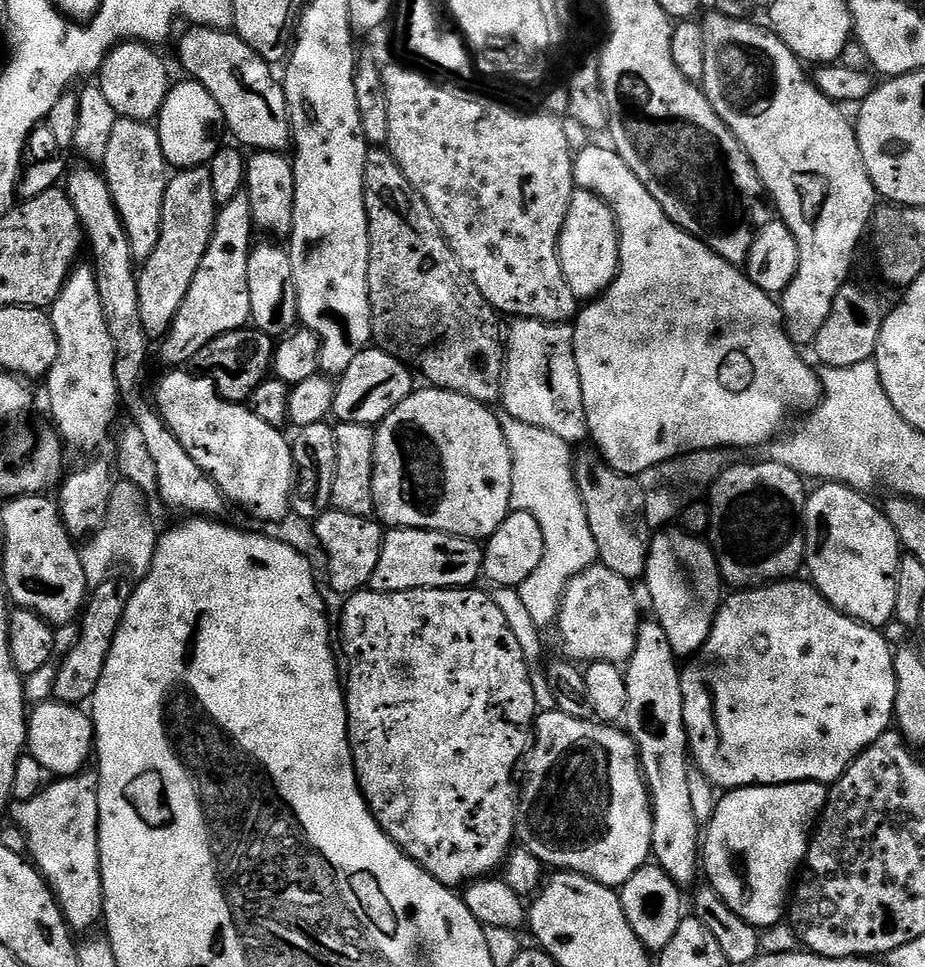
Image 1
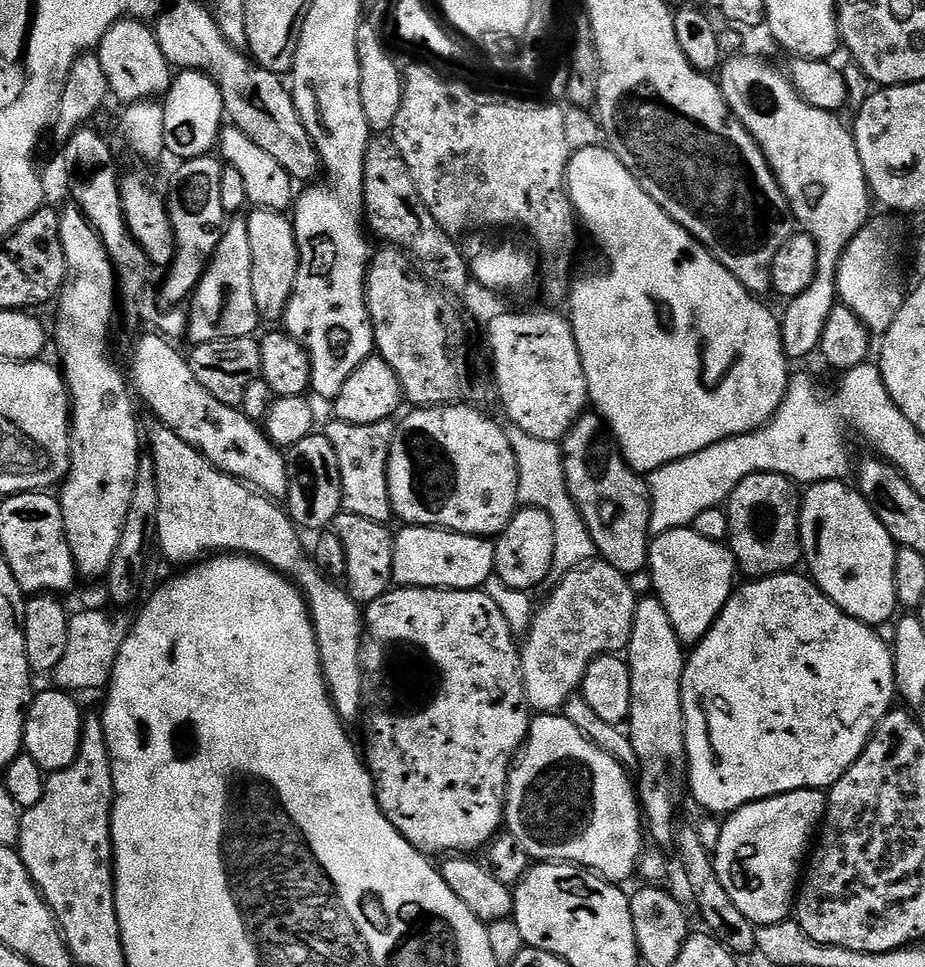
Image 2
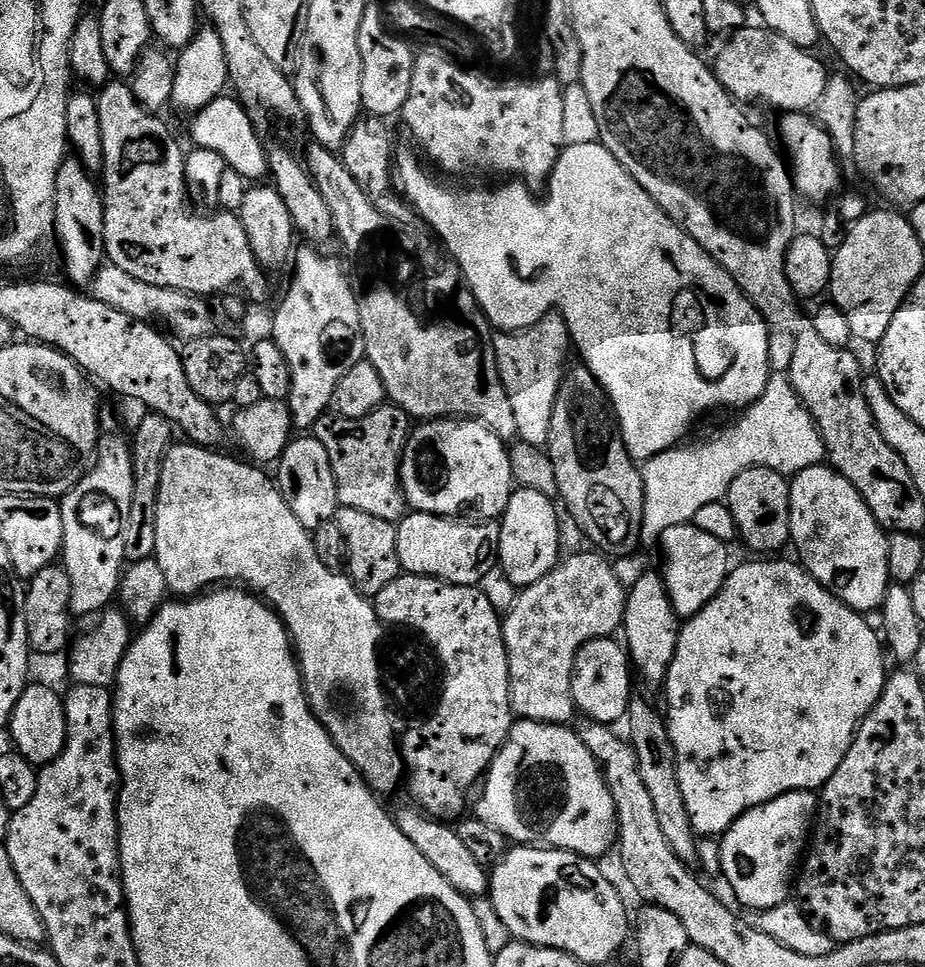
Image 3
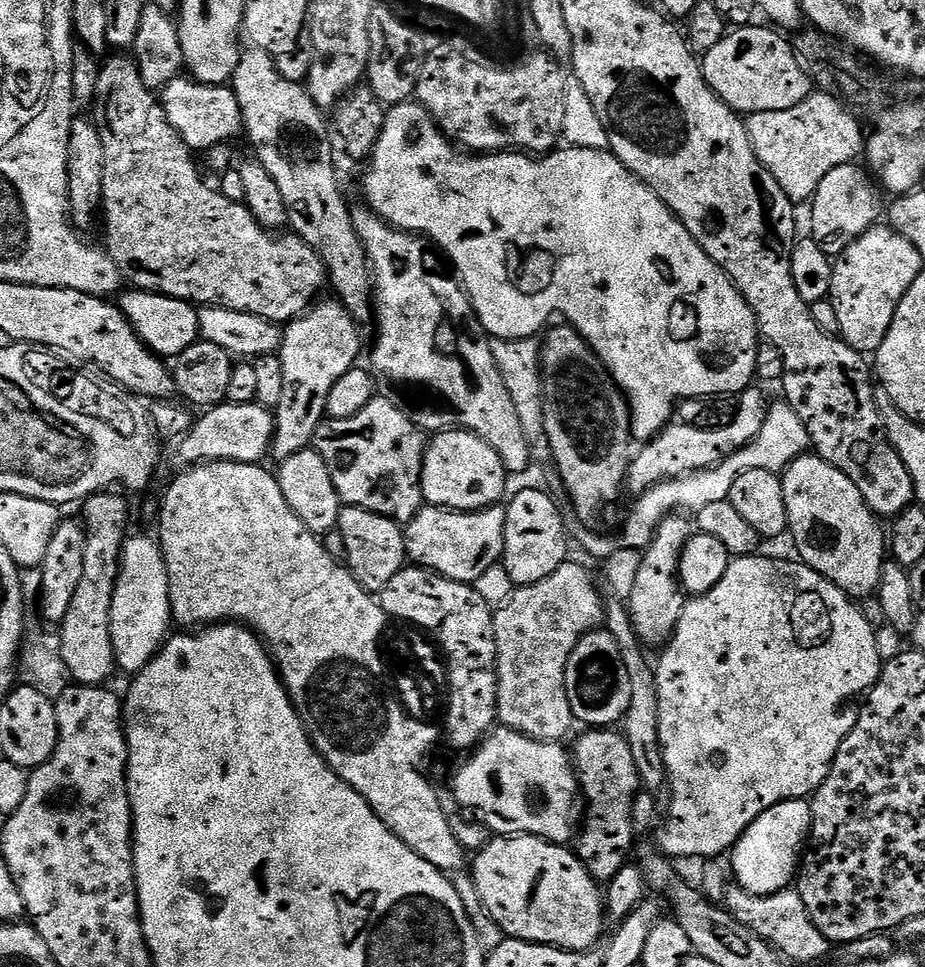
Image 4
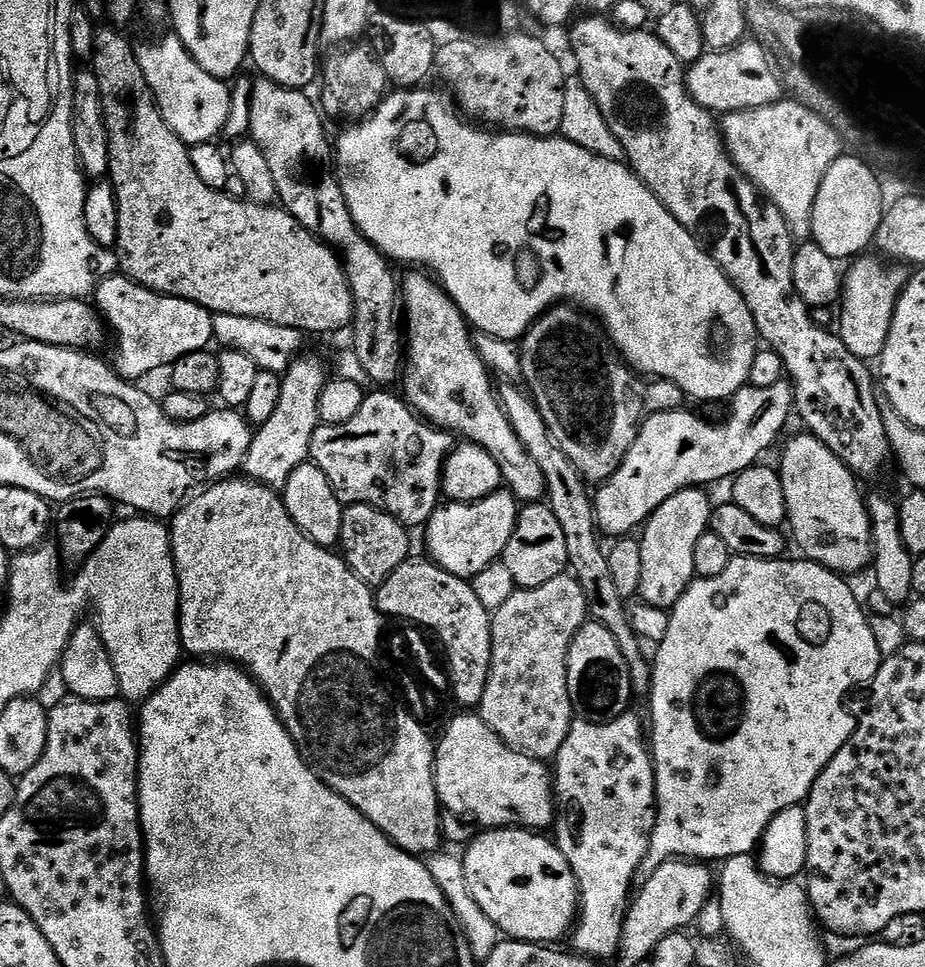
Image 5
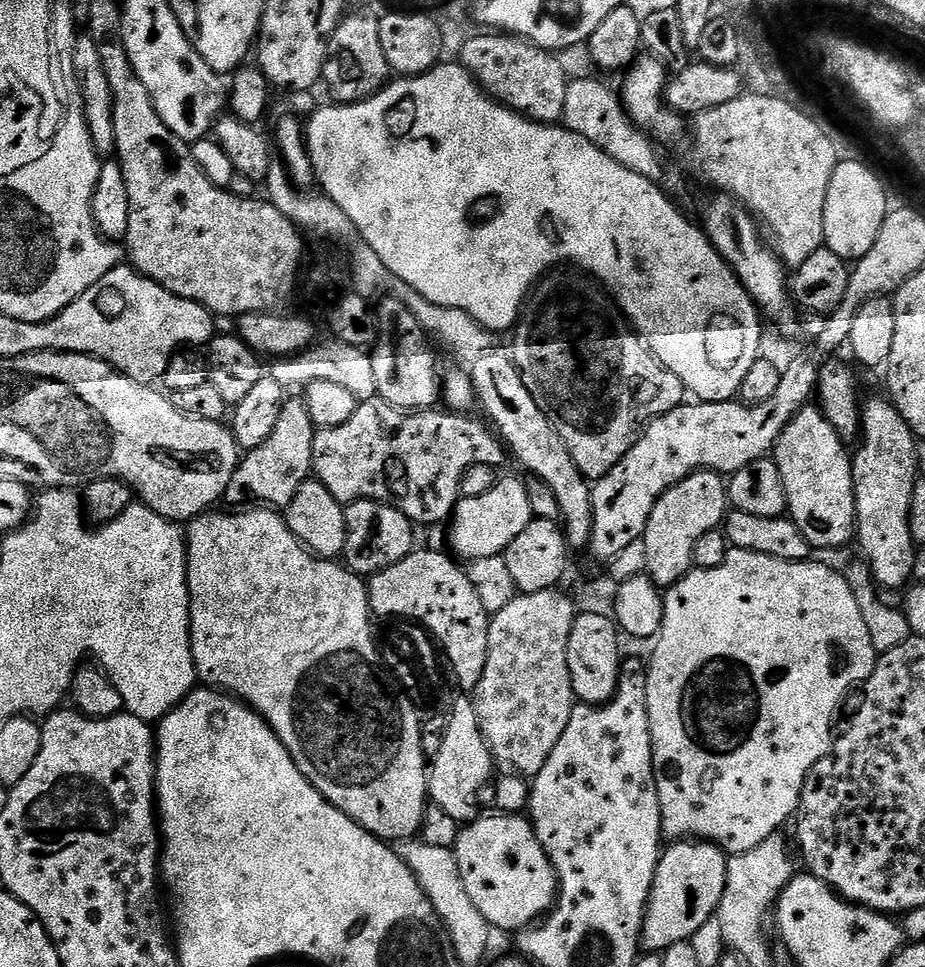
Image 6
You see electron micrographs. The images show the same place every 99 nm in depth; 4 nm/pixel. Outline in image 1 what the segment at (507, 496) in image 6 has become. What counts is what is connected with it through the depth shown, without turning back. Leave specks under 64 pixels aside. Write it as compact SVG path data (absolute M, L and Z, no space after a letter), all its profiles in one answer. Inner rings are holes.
M393 528L385 531L382 554L374 566L368 588L373 592L405 592L419 588L471 588L481 579L484 549L465 536L431 532L425 528Z

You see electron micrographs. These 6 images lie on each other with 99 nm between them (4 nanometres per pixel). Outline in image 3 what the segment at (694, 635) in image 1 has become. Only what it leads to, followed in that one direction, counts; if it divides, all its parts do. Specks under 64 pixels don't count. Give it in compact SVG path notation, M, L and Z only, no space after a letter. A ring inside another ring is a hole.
M683 524L666 530L660 550L664 552L665 584L676 615L684 620L691 619L713 600L727 580L732 566L728 560L729 547L691 524Z

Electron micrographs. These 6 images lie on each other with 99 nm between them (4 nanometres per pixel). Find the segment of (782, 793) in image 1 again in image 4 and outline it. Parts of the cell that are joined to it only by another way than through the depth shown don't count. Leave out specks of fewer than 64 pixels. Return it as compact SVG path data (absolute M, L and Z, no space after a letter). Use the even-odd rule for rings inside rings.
M807 799L784 800L781 804L770 806L770 810L754 818L736 847L731 849L730 872L735 883L750 894L759 896L785 891L797 879L802 853L811 831L812 805Z

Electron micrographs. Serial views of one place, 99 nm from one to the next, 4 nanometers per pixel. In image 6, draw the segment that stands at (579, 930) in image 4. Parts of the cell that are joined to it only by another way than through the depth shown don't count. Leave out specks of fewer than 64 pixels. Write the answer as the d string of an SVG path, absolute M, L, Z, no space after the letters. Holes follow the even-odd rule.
M520 814L495 815L484 817L481 815L465 823L460 829L460 837L454 851L458 858L458 870L462 874L462 882L466 886L466 894L470 894L474 906L482 910L482 918L486 918L486 922L493 929L501 928L504 932L516 934L535 925L552 911L558 895L558 881L550 858L546 858L538 842L531 819Z

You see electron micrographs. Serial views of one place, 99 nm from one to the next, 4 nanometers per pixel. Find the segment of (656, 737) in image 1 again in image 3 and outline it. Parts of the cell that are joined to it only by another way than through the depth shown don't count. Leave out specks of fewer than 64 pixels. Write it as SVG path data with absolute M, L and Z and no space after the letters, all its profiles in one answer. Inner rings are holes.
M648 570L638 582L627 589L627 594L622 636L626 641L630 663L638 673L639 679L641 676L652 688L658 687L659 684L661 687L667 681L668 671L674 662L682 627L668 596L665 577L659 571L656 573L654 570Z

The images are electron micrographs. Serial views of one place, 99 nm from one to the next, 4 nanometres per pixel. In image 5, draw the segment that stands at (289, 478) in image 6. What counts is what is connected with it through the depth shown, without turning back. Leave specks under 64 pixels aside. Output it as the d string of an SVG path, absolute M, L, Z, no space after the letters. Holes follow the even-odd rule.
M301 355L293 360L287 372L282 376L282 395L278 398L278 406L270 422L259 425L252 437L252 445L246 454L242 472L247 479L265 484L273 490L283 490L286 478L298 470L298 466L309 463L312 451L310 442L314 438L314 430L320 427L318 402L322 398L322 390L330 379L330 373L316 356Z

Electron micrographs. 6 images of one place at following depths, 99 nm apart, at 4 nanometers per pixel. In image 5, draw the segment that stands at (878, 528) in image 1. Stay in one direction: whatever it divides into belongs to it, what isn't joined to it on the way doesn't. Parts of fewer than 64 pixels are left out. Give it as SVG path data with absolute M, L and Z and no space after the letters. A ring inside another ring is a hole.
M811 434L796 436L784 448L778 471L782 478L782 490L786 494L788 511L787 527L792 527L792 536L803 555L831 572L849 574L860 572L872 562L872 523L868 517L865 493L860 493L857 477L839 460L819 438Z

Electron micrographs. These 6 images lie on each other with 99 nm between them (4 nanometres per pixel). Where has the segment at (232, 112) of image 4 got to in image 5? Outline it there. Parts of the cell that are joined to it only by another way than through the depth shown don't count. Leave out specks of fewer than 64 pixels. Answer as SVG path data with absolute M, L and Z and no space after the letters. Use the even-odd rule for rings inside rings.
M168 34L161 40L139 45L136 57L142 66L142 74L146 74L146 82L160 107L162 118L180 140L195 146L215 141L221 135L228 124L232 89L225 81L206 74L176 35Z

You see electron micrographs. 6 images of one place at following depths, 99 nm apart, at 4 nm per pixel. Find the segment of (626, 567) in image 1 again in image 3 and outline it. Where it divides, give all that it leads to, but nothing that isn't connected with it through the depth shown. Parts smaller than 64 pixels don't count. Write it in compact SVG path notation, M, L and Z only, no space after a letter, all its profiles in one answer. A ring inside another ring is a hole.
M569 367L564 373L554 402L554 418L550 418L546 451L554 466L559 499L564 499L573 522L593 544L589 545L612 558L635 553L641 547L644 478L626 450L616 411L604 387L586 367Z

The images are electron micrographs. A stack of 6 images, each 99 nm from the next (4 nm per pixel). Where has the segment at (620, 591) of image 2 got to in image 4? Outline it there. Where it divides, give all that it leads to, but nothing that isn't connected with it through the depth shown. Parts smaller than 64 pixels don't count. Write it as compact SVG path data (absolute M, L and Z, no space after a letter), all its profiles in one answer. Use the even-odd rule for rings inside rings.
M566 562L537 584L517 587L504 605L495 609L494 642L496 643L496 718L503 727L520 732L535 740L563 741L564 735L574 725L570 710L570 698L566 698L566 662L574 654L574 646L587 632L597 631L604 619L605 601L600 601L600 592L592 576L580 564Z

